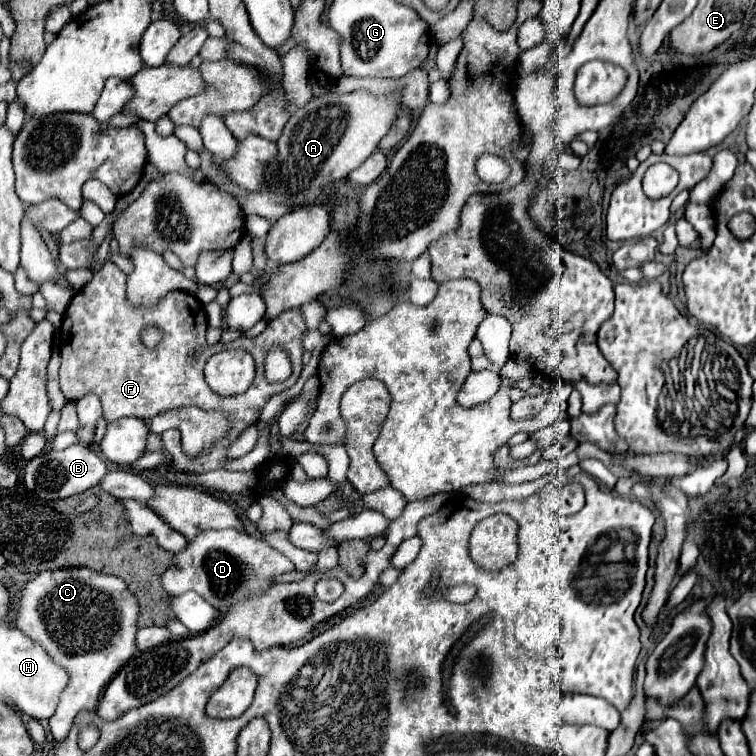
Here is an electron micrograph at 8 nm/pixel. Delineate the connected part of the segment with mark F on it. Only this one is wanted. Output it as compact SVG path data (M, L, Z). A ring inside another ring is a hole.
M107 261L93 279L71 299L65 321L61 325L63 345L61 345L61 369L59 369L59 383L65 399L75 401L87 393L95 393L101 399L103 415L107 423L115 423L121 417L143 417L151 419L155 415L195 405L201 409L215 409L225 411L233 419L233 429L239 435L255 425L259 420L260 411L274 394L293 386L299 379L303 363L301 357L305 349L301 337L307 333L305 317L301 309L289 309L269 321L267 329L259 337L239 337L231 343L207 345L207 315L205 305L195 297L187 295L187 291L175 291L157 305L157 309L149 309L141 313L141 309L127 307L125 295L125 277L123 271L113 263ZM145 327L157 327L161 331L161 341L155 347L147 347L141 341L141 333ZM265 345L285 345L289 355L293 357L293 377L285 381L285 385L269 385L263 379L263 353ZM225 347L241 347L249 351L255 359L255 381L247 393L237 397L221 397L209 389L203 379L203 365L205 361ZM199 349L199 355L189 361L187 353ZM209 353L209 355L207 355Z

